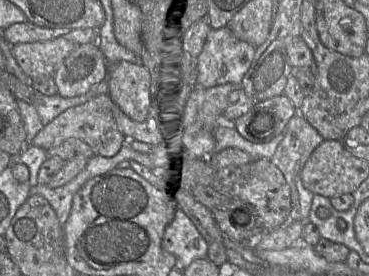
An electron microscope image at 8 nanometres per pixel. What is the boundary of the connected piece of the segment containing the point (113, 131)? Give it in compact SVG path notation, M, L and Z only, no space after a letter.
M102 94L92 98L84 104L68 108L50 123L45 125L33 138L31 144L48 150L69 138L77 138L87 143L94 154L112 157L124 144L124 135L119 131L113 116L116 104L109 94Z

